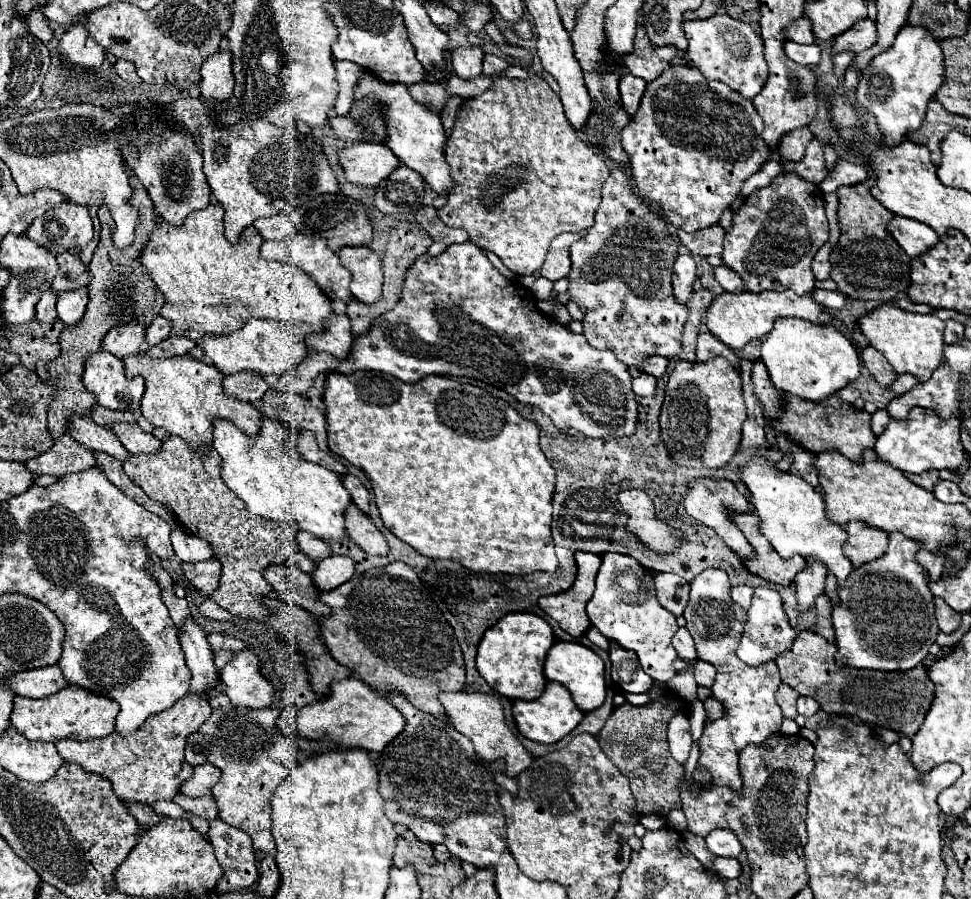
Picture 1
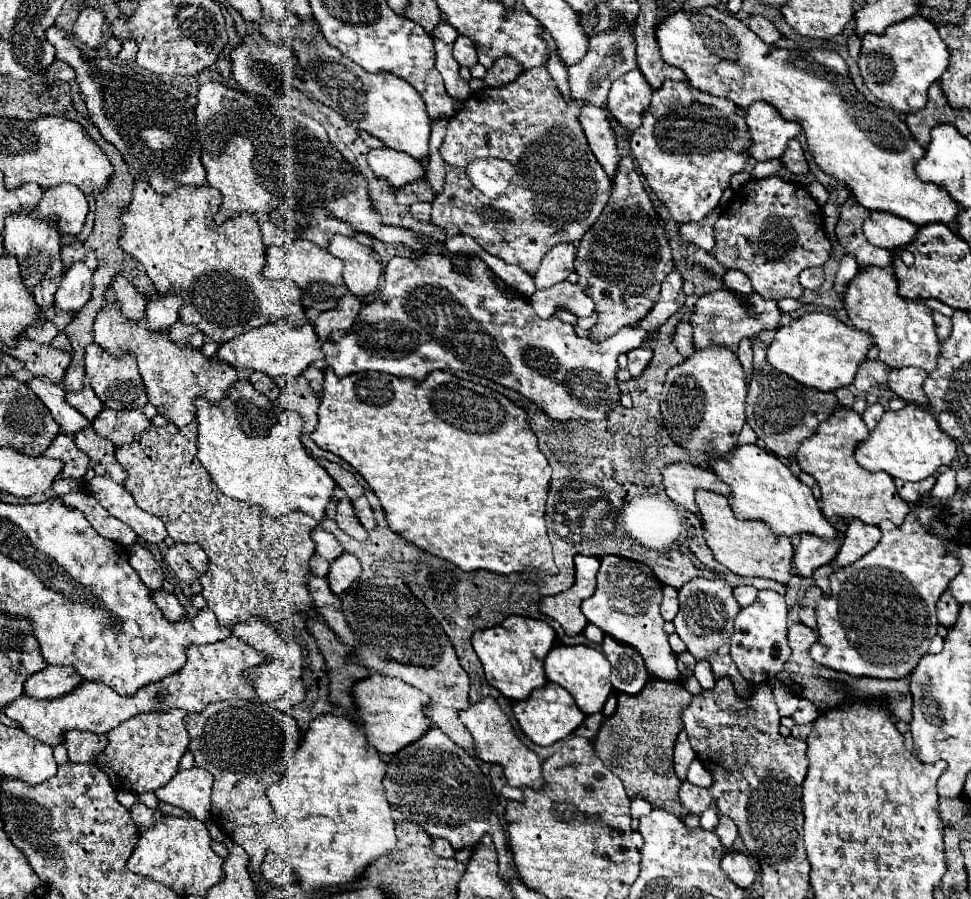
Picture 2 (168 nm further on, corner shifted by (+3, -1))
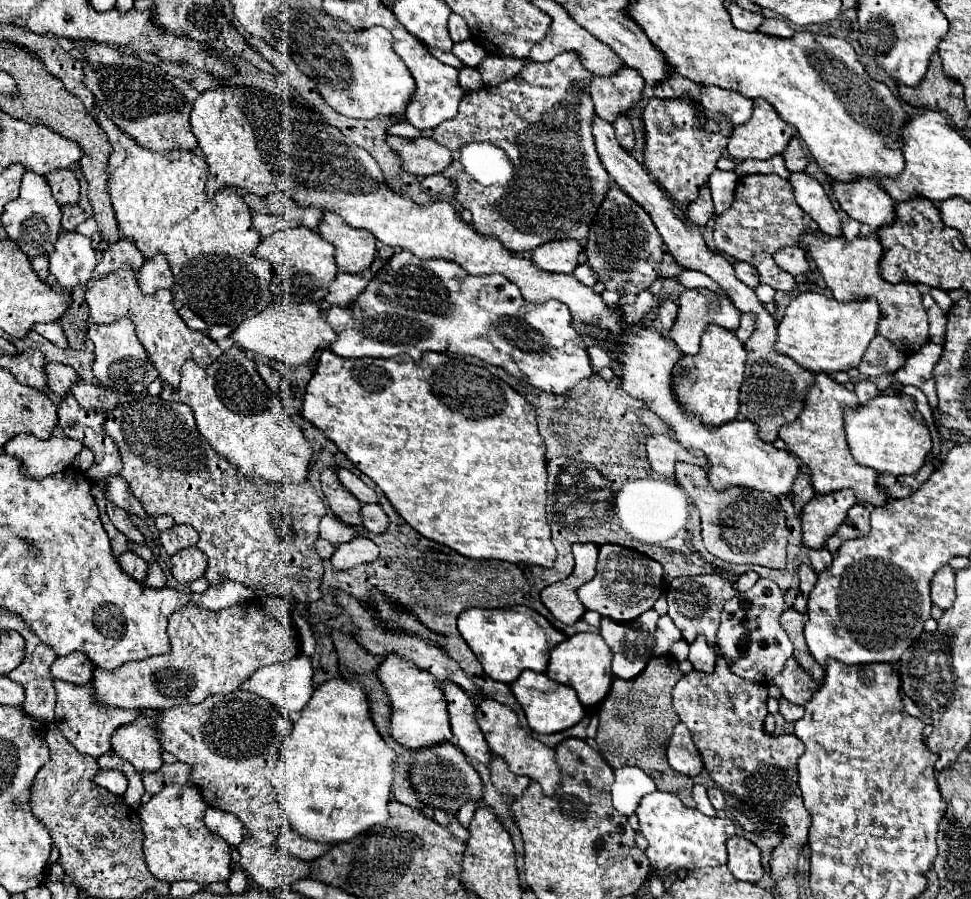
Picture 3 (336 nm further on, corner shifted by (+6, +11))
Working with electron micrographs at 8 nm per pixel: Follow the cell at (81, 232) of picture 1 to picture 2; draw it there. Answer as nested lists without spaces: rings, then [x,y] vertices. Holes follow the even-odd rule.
[[[64,184],[44,192],[44,198],[36,206],[36,214],[58,226],[62,234],[78,236],[88,214],[88,202],[78,186]]]

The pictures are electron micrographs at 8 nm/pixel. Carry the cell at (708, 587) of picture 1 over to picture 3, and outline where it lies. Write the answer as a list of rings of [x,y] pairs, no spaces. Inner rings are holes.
[[[705,574],[705,576],[681,576],[669,582],[667,586],[667,602],[669,602],[669,618],[681,630],[683,638],[691,644],[699,634],[703,634],[711,648],[717,650],[717,628],[719,618],[725,602],[737,596],[733,584],[719,574]]]

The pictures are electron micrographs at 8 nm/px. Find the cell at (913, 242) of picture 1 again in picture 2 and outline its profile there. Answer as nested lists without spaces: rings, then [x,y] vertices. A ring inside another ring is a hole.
[[[872,210],[868,214],[868,218],[864,220],[862,230],[870,244],[894,250],[894,248],[900,248],[900,246],[906,246],[908,242],[912,242],[918,228],[912,222],[908,222],[896,214]]]

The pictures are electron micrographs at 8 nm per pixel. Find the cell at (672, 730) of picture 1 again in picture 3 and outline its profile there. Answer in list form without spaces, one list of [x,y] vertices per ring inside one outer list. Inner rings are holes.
[[[679,722],[673,728],[673,736],[667,746],[667,760],[673,770],[687,774],[687,776],[695,776],[703,770],[701,754],[697,752],[697,748],[691,740],[691,732],[683,722]]]

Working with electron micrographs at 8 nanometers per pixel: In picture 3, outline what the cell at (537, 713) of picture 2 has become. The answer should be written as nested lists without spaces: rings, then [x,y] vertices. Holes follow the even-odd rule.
[[[525,670],[517,682],[511,684],[511,690],[517,698],[517,702],[521,704],[525,716],[527,716],[527,722],[529,722],[529,728],[537,734],[553,734],[553,732],[561,732],[561,730],[567,730],[571,726],[575,726],[583,716],[585,716],[585,708],[581,706],[577,694],[573,688],[565,686],[565,684],[559,684],[559,682],[553,682],[547,674],[537,674],[537,672],[531,672],[531,670]]]

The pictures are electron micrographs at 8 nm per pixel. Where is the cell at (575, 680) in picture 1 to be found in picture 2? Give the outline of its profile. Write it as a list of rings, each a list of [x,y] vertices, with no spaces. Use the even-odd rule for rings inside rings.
[[[554,646],[550,650],[550,654],[546,656],[544,670],[546,670],[546,676],[550,682],[562,686],[564,690],[568,690],[574,696],[578,708],[584,714],[602,712],[604,702],[612,694],[610,662],[604,656],[604,652],[598,648],[592,648],[592,646]]]

